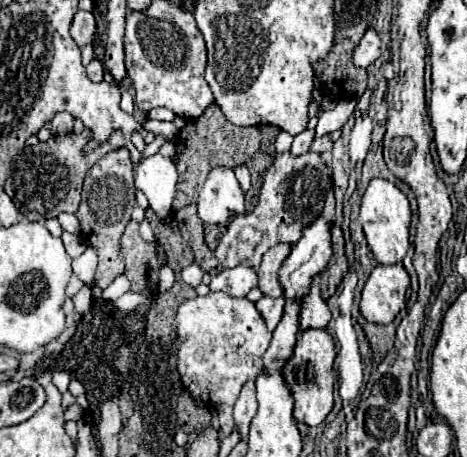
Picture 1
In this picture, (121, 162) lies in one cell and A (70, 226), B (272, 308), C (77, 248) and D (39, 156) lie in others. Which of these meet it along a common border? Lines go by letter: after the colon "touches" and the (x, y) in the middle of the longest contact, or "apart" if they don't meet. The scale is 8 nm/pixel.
A: touches (79, 223)
B: apart
C: touches (84, 240)
D: touches (82, 185)

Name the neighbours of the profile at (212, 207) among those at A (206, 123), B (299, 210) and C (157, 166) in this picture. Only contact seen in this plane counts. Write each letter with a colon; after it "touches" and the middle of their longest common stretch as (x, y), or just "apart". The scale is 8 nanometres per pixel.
A: touches (207, 175)
B: touches (234, 216)
C: apart

